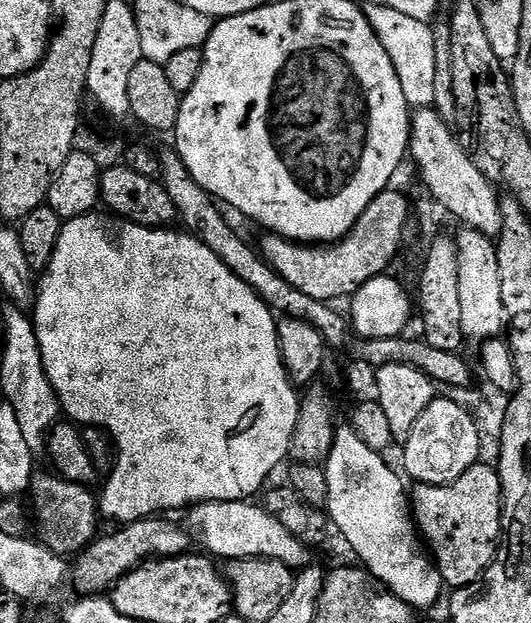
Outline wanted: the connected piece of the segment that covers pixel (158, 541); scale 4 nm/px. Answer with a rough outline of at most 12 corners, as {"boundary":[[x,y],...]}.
{"boundary":[[171,518],[139,519],[93,539],[70,583],[85,596],[115,587],[149,559],[189,554]]}

